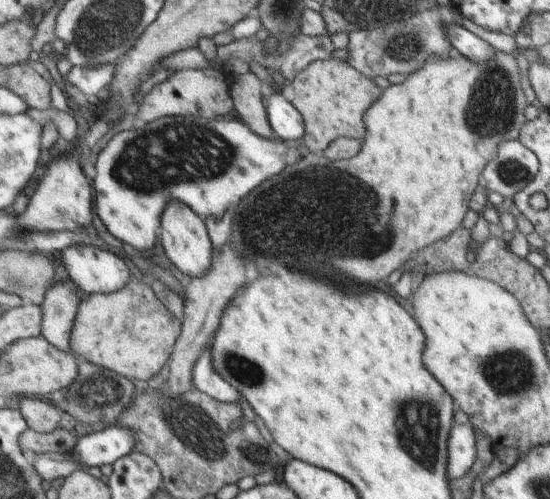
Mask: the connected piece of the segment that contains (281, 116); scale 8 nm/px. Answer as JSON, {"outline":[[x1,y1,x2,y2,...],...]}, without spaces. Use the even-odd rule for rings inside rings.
{"outline":[[269,93,265,105,269,125,279,140,295,141,304,136,303,116,281,93]]}

